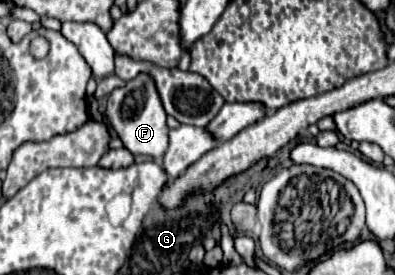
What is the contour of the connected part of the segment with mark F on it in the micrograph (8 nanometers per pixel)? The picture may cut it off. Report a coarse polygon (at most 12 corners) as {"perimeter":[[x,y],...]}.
{"perimeter":[[155,84],[113,90],[105,116],[123,148],[159,160],[169,142]]}

